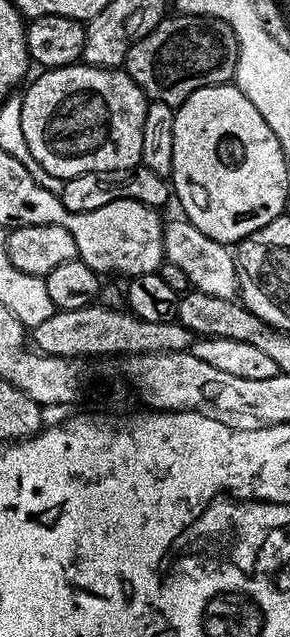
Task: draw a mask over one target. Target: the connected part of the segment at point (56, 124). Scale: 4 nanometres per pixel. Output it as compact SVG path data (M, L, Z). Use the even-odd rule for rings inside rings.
M77 62L70 66L61 68L50 68L39 73L41 76L29 86L23 89L20 101L22 102L22 134L24 135L24 146L27 155L36 159L35 167L41 168L44 172L49 172L52 176L57 176L57 181L63 182L74 178L78 174L87 172L126 172L140 164L142 154L142 126L146 126L146 110L150 103L143 90L134 82L134 78L128 76L127 71L120 68L96 68L92 64Z

